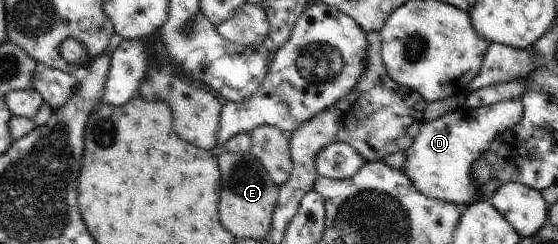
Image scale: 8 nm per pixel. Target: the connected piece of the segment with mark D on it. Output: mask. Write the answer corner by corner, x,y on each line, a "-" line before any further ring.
520,98
502,100
480,109
460,106
444,117
423,124
414,143
405,151
407,161
402,170
412,180
414,187
426,197
468,207
481,200
481,185
472,176
474,161
483,157
495,137
513,128
523,118
523,113

